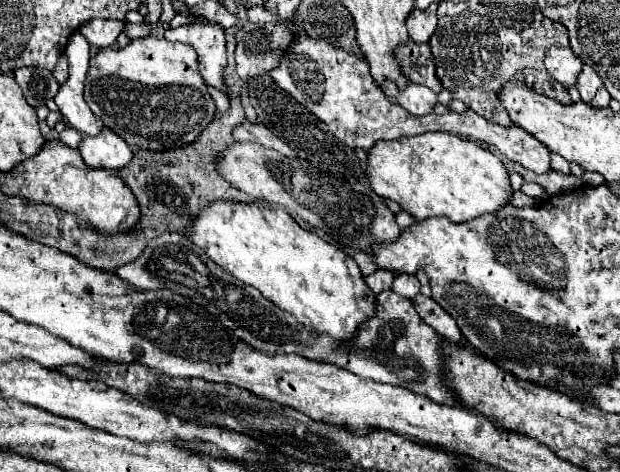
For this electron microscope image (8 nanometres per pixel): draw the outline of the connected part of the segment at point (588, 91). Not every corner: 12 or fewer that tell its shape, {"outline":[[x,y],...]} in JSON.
{"outline":[[584,66],[578,78],[582,102],[590,104],[602,86],[600,76]]}

